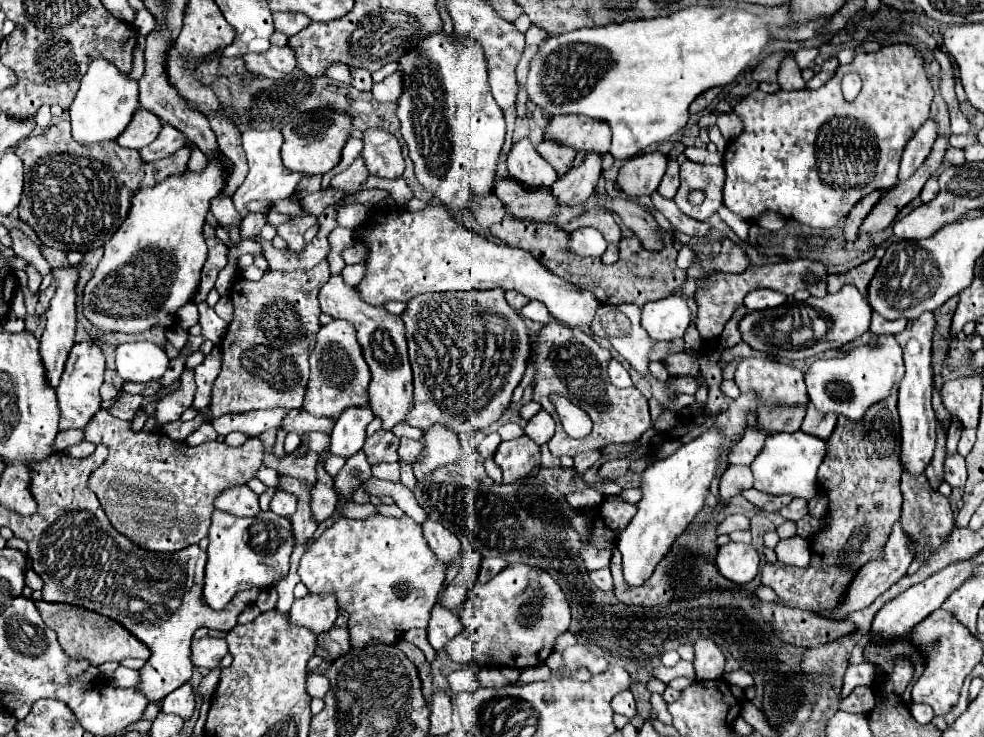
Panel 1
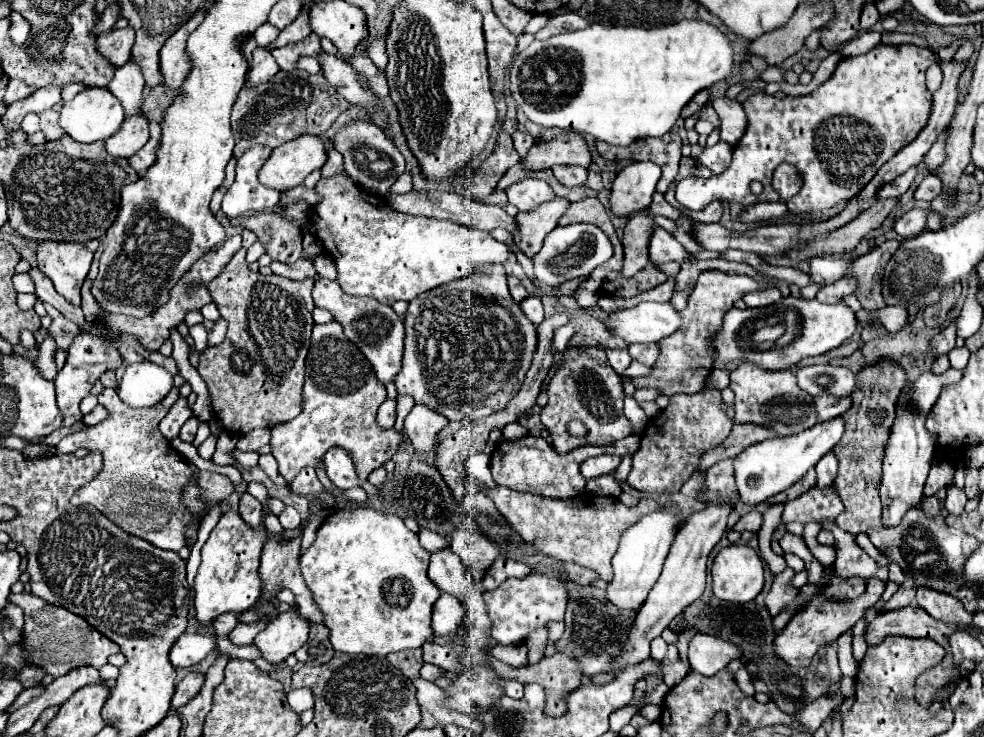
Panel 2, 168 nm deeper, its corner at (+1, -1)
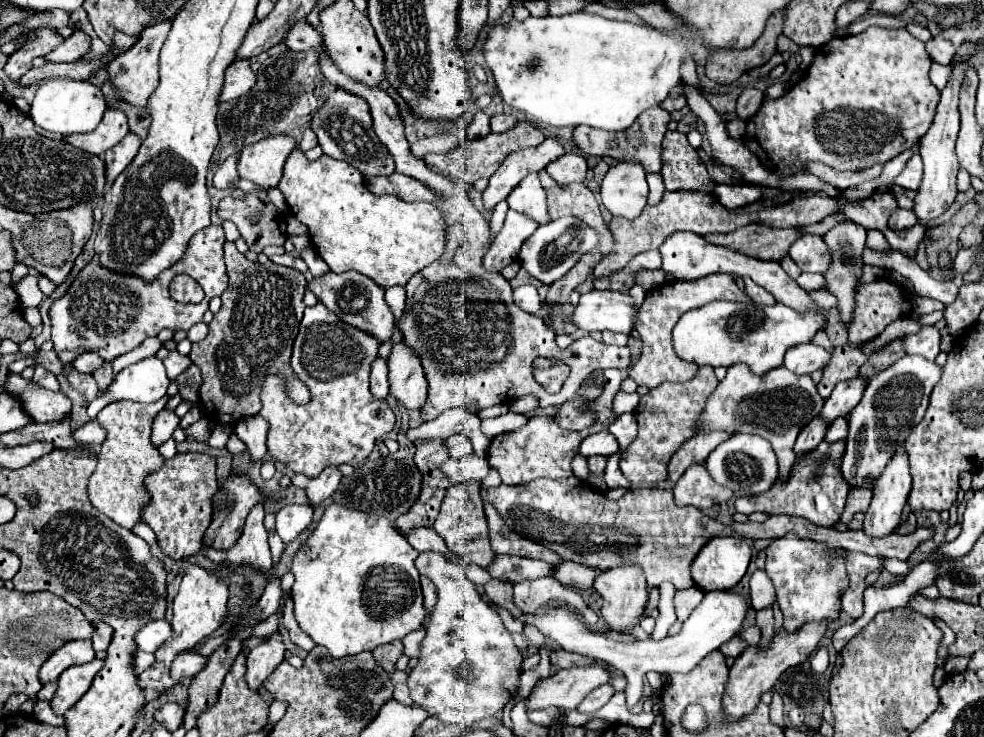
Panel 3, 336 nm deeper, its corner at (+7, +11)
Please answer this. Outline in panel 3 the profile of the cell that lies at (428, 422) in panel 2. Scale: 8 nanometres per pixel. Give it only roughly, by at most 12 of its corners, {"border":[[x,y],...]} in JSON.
{"border":[[404,342],[388,358],[390,396],[410,410],[426,404],[420,360]]}

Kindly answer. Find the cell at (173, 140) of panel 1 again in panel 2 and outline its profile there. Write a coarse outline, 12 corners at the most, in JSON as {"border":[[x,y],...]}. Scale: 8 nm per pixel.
{"border":[[150,122],[148,142],[128,158],[138,174],[154,164],[160,124]]}

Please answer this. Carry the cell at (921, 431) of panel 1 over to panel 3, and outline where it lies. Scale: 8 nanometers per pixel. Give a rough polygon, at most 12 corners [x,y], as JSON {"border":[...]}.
{"border":[[904,444],[874,478],[864,532],[894,532],[910,494]]}

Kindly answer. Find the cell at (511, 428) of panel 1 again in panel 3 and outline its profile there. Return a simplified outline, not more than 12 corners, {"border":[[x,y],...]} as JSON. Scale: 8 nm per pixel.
{"border":[[532,394],[517,398],[509,406],[511,412],[526,414],[538,408]]}

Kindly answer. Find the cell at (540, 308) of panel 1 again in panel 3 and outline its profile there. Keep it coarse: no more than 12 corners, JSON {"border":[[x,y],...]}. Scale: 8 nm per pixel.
{"border":[[532,284],[514,290],[514,302],[528,314],[540,312]]}

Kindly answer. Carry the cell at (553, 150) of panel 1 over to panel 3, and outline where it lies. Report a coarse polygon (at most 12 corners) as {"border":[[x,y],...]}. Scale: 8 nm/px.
{"border":[[566,154],[546,166],[558,184],[584,182],[586,158]]}

